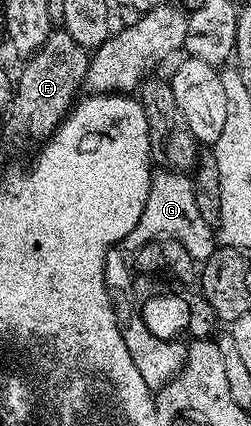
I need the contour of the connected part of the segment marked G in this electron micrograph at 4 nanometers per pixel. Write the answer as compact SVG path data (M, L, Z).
M162 170L159 173L154 172L150 176L147 203L143 207L143 213L139 215L139 221L135 223L133 230L125 236L124 248L136 251L153 241L168 239L181 244L194 263L204 263L213 254L215 233L206 224L195 205L193 178L178 170Z

